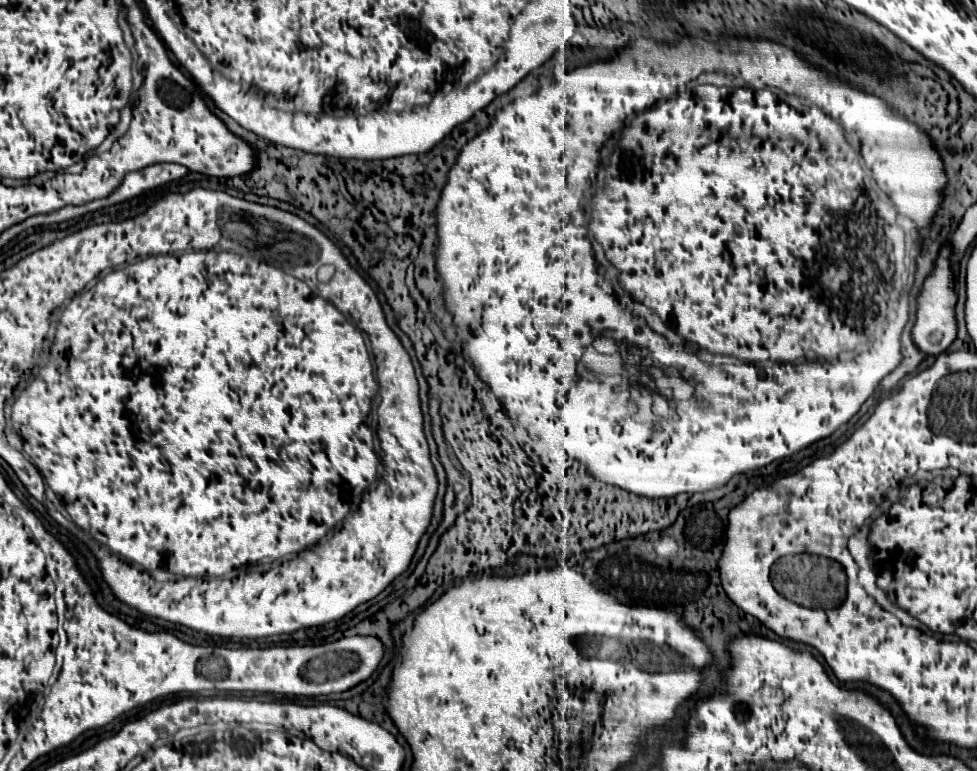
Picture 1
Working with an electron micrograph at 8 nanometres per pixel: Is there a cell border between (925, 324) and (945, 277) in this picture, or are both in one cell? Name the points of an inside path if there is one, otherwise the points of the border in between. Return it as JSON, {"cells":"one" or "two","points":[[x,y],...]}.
{"cells":"one","points":[[937,303]]}

